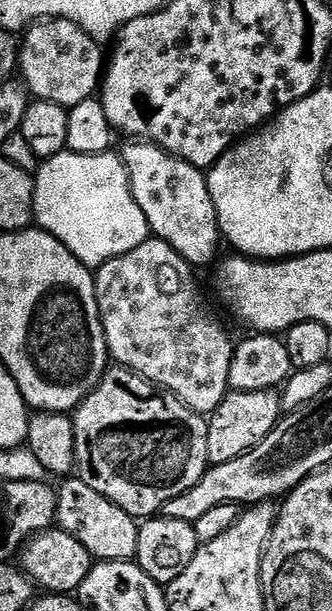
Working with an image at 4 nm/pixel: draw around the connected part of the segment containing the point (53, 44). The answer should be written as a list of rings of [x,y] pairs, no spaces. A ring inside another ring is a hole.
[[[59,17],[37,22],[25,30],[20,41],[21,80],[37,100],[67,107],[79,105],[99,92],[104,76],[102,49],[103,46],[76,23]]]

